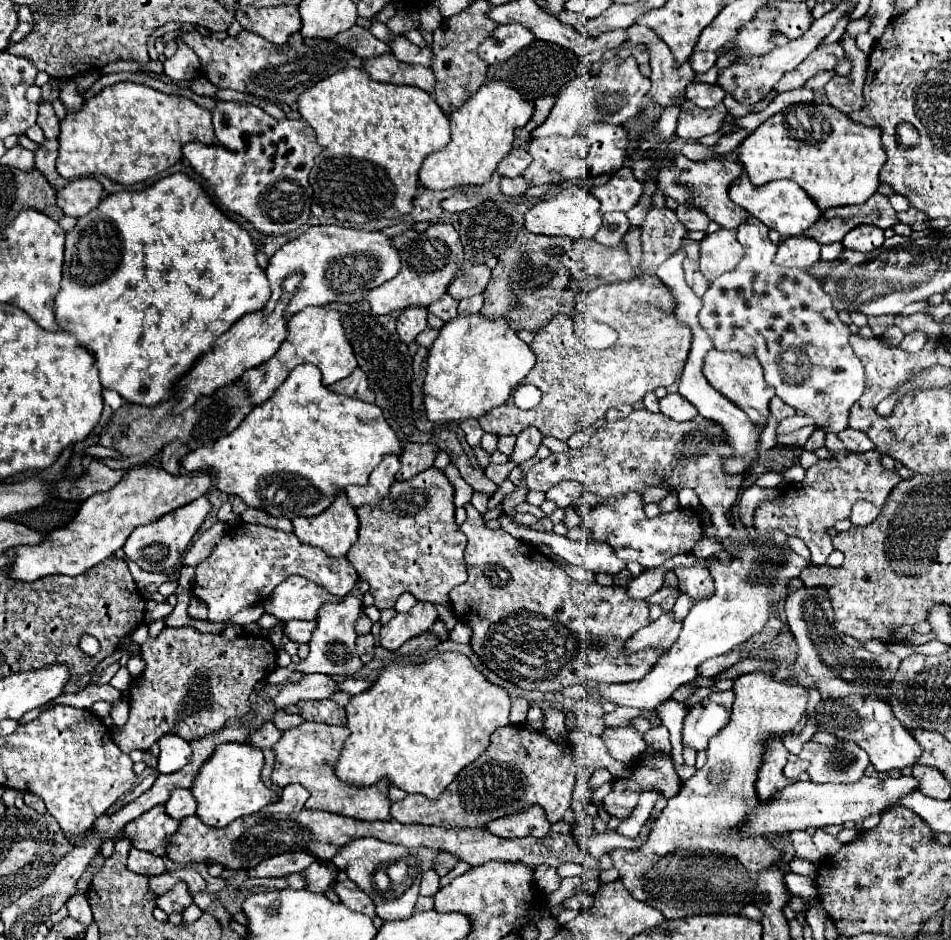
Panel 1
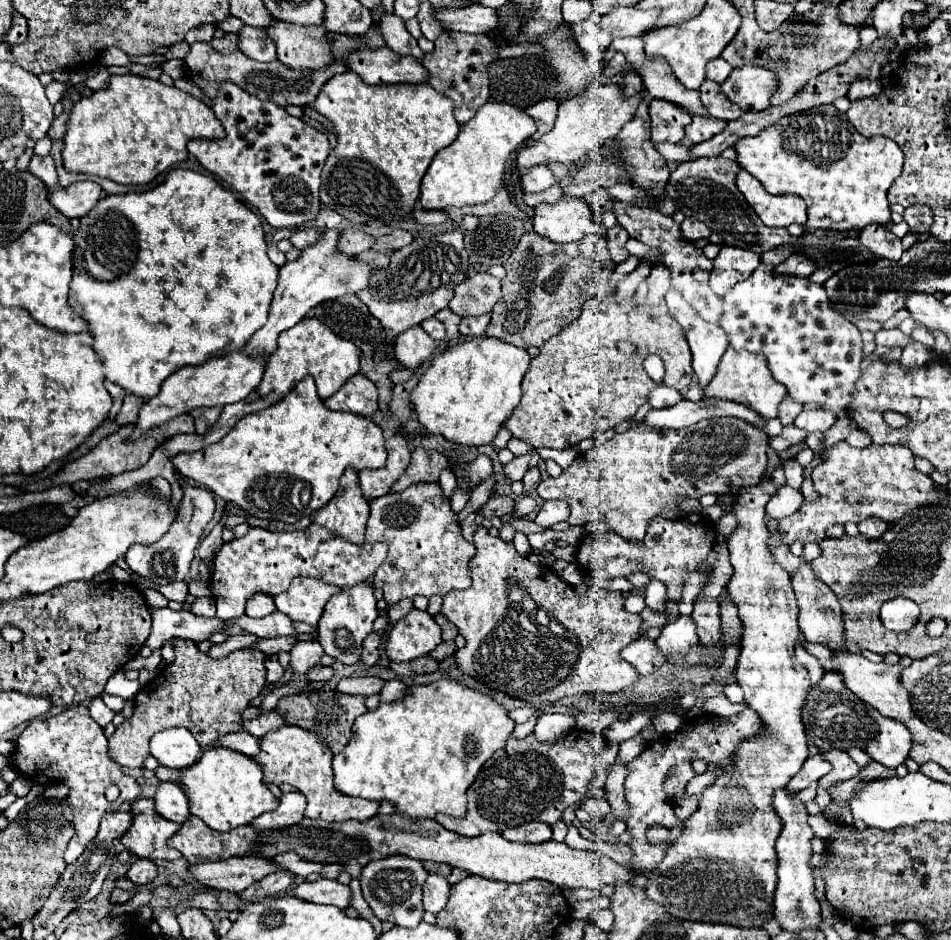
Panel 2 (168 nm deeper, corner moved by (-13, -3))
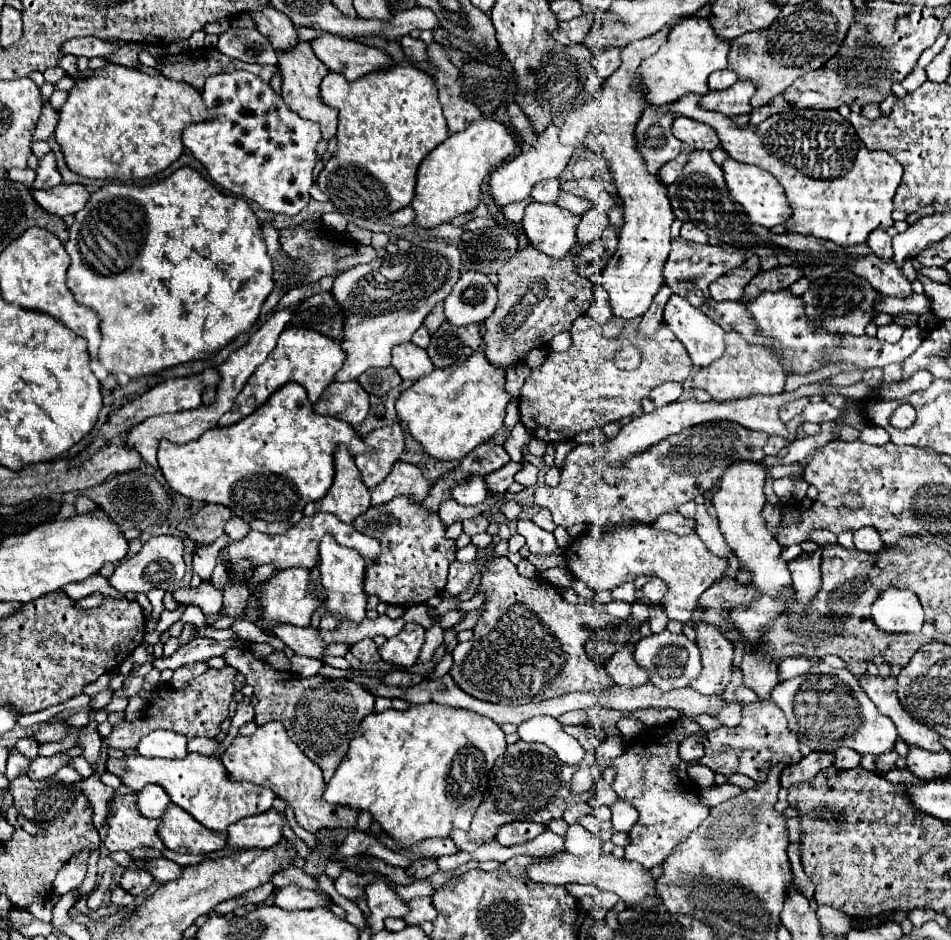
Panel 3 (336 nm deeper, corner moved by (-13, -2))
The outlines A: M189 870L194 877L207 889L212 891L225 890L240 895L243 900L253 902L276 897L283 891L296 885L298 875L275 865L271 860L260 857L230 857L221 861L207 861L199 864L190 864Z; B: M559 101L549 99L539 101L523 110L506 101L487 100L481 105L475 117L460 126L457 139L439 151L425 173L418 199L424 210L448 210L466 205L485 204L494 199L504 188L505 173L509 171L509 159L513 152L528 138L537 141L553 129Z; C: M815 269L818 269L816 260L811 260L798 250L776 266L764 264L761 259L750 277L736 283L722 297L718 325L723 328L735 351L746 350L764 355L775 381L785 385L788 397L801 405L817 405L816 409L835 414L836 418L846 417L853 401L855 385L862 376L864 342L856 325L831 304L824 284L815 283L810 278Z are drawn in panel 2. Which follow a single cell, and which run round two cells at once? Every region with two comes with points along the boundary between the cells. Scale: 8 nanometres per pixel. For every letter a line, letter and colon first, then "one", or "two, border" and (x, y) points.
A: two, border (282, 869), (271, 872), (237, 893)
B: two, border (523, 111), (531, 117), (535, 124), (531, 138)
C: two, border (775, 266), (774, 271), (776, 273), (809, 277)

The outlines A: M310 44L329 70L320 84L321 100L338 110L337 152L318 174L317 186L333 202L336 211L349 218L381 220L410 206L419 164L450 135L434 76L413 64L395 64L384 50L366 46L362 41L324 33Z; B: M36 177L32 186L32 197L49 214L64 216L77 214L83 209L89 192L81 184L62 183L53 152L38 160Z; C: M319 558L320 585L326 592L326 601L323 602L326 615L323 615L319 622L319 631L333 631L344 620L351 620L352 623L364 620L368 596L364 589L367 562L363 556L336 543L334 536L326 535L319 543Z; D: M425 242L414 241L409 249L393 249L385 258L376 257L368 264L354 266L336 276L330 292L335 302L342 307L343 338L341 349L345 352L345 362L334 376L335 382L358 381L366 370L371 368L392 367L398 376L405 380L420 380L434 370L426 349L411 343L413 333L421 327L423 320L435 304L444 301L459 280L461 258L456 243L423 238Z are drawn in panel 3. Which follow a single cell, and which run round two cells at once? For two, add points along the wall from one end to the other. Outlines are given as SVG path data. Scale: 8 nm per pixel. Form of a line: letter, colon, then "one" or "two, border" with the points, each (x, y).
A: two, border (394, 63), (365, 73), (352, 80), (347, 79), (336, 71), (329, 71)
B: two, border (62, 183), (52, 187), (32, 189)
C: one
D: two, border (410, 341), (398, 343), (390, 351), (390, 365)

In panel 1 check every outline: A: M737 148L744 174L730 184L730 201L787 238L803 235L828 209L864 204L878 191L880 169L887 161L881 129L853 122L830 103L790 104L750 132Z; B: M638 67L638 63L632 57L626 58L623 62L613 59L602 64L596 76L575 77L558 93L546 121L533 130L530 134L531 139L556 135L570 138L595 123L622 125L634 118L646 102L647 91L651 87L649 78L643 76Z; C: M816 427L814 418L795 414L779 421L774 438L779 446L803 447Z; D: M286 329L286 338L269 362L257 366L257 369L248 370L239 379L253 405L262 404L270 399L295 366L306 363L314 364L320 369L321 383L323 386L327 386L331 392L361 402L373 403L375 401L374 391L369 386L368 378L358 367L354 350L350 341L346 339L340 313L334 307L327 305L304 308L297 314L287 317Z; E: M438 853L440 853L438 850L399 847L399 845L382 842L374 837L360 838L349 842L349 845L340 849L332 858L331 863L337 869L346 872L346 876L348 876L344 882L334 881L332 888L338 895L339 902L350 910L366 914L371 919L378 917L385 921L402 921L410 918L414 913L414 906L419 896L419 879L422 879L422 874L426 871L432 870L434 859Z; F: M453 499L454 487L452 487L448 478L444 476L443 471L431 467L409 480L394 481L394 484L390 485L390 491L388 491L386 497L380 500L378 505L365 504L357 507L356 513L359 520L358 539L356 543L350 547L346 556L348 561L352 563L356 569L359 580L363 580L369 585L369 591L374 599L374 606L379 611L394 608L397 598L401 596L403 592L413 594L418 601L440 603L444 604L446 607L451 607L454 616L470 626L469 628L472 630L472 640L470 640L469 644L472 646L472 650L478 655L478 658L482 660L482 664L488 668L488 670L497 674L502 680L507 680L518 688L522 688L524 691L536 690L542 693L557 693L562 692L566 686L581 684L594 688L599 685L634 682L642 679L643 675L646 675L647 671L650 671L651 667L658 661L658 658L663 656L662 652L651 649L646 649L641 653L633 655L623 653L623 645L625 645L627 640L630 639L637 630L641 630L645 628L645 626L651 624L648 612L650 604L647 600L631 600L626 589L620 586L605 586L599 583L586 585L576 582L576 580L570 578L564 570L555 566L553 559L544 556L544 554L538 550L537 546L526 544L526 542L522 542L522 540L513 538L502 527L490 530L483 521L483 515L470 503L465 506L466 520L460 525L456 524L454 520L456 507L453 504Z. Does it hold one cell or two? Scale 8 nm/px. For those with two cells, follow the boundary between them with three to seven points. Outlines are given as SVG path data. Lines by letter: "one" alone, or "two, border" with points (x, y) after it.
A: two, border (744, 173), (755, 185), (761, 185), (774, 179), (794, 181), (821, 212)
B: one
C: two, border (814, 425), (806, 425), (788, 433), (777, 435)
D: two, border (357, 367), (342, 379), (338, 379), (327, 386)
E: two, border (348, 879), (369, 898), (373, 904), (376, 916)
F: two, border (459, 525), (457, 527), (466, 540), (463, 560), (467, 578), (449, 592), (450, 606)

